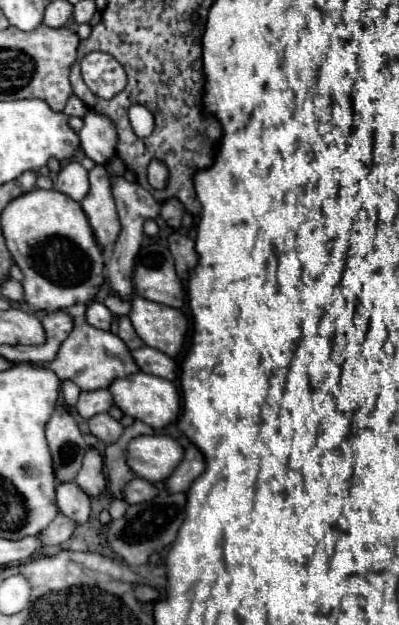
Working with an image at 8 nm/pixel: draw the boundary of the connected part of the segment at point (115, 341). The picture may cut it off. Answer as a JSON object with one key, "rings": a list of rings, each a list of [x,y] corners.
{"rings":[[[72,305],[70,309],[64,309],[64,311],[72,317],[74,329],[66,337],[64,345],[58,351],[58,357],[52,363],[32,363],[34,367],[46,367],[54,371],[60,379],[72,379],[82,391],[106,389],[116,379],[122,379],[140,371],[138,365],[134,365],[134,357],[130,357],[130,349],[116,333],[94,329],[86,321],[86,305]]]}

